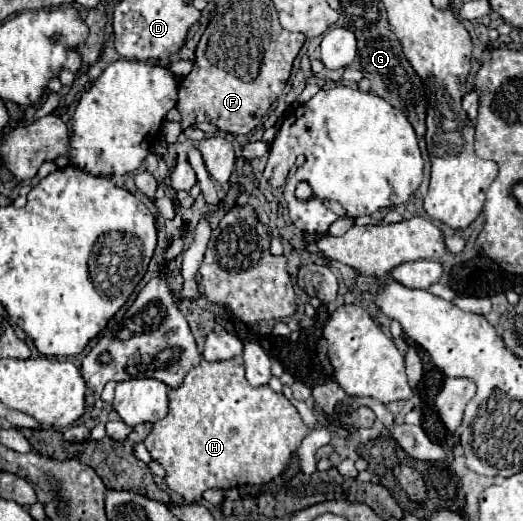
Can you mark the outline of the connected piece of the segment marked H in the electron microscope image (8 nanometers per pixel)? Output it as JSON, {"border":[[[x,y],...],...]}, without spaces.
{"border":[[[231,358],[225,362],[201,360],[183,380],[179,388],[169,390],[169,414],[153,424],[153,430],[145,438],[145,446],[153,460],[157,460],[165,472],[165,484],[179,496],[195,502],[207,488],[233,488],[241,484],[265,484],[279,476],[293,452],[301,446],[311,428],[303,422],[297,408],[279,392],[269,386],[249,386],[245,380],[243,358]]]}

